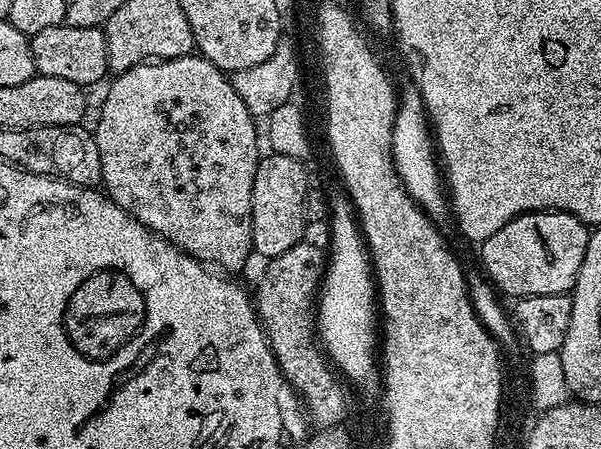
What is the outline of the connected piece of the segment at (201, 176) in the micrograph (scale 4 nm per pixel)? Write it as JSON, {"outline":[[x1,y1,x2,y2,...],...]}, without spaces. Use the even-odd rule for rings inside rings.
{"outline":[[187,55,185,57,172,57,169,59,158,59,155,65,146,65,147,63,139,63,133,65,131,69,126,70,125,73,117,74,113,79,114,82,110,85,110,90,106,93,106,98,102,101,102,114,98,117,98,129,94,133,94,138,98,144,98,150,100,151,100,167,102,168,102,185,105,192,110,196,116,204,130,214,131,217,145,225,151,233,164,238,165,241,170,242,171,245,177,245,183,253,186,253,190,257,195,257,198,261,201,261,203,265,207,267,217,267,219,270,225,271,227,274,234,275,237,269,242,269,246,265,246,260,252,257,252,250,254,248,254,232,252,231,252,187,254,186,254,180,256,179,256,167,260,160,260,152,258,153,258,129,256,126,256,118,250,114,248,107,244,107,244,99,240,99,240,95,234,90,233,80,223,70,217,69,215,65,206,60,201,55]]}

